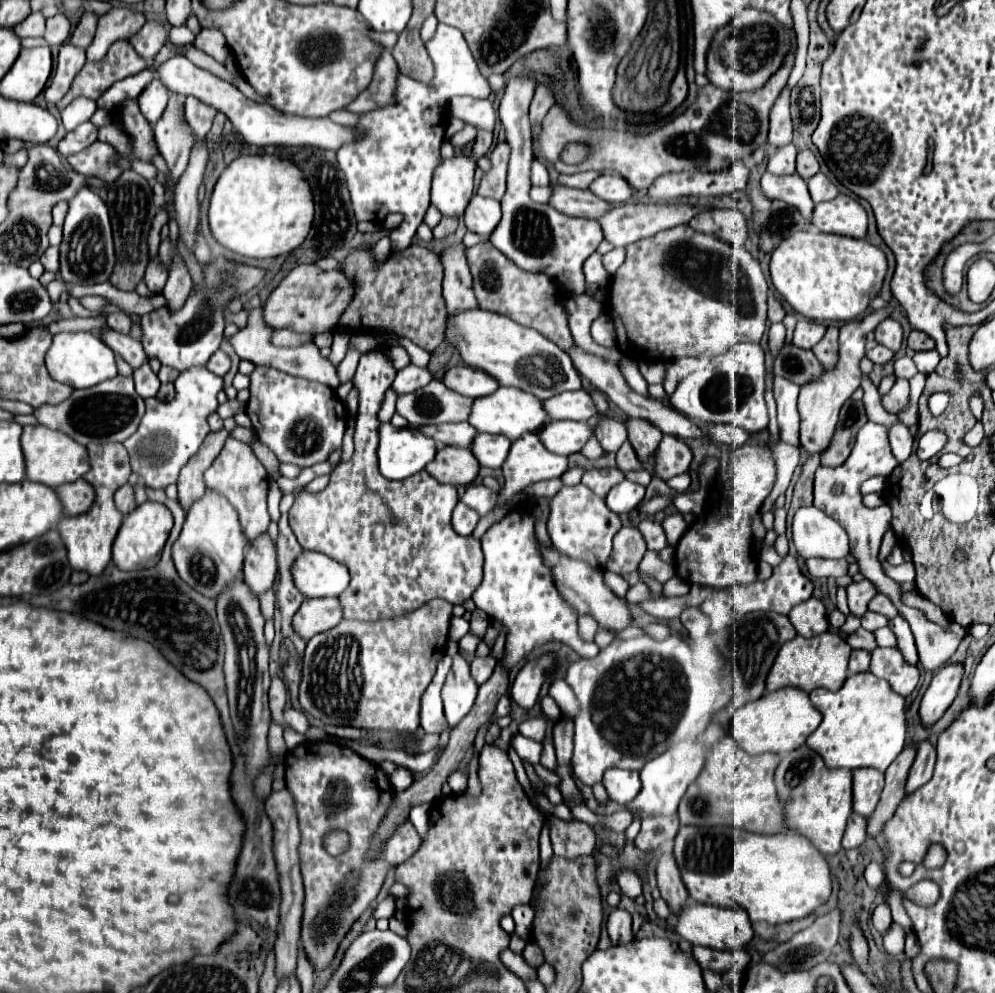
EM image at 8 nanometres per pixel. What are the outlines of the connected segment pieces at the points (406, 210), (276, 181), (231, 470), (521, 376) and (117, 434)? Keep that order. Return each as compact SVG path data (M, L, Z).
M438 24L436 34L426 42L426 50L434 62L434 78L430 84L416 82L398 74L394 104L360 114L356 124L358 138L338 150L338 166L344 172L352 208L358 220L384 220L390 212L404 216L402 224L390 231L394 250L412 244L416 228L422 224L430 206L430 184L436 166L440 166L440 146L448 122L448 100L454 96L488 98L492 94L488 80L480 74L464 36L446 24Z
M238 156L218 178L208 206L210 232L220 246L246 258L276 258L298 248L314 218L314 200L302 172L278 156Z
M228 438L222 452L218 454L218 458L212 462L212 466L204 472L204 482L206 482L206 488L212 488L216 490L218 494L224 494L224 498L228 498L228 502L236 508L238 512L238 518L240 518L240 526L242 526L242 532L250 542L254 542L260 534L266 534L268 532L268 524L270 524L270 516L268 516L268 510L266 510L266 494L268 494L268 472L274 472L278 470L278 460L276 456L262 444L262 442L254 442L254 446L250 448L248 444L236 440L236 438Z
M482 308L462 312L448 322L446 334L456 344L466 364L488 372L500 382L500 386L514 386L544 400L566 390L582 388L582 378L562 348L536 330L510 320L508 316Z
M116 376L108 382L96 384L86 390L74 390L70 398L60 404L44 404L34 410L34 416L46 428L64 432L72 436L82 446L96 442L96 444L110 444L110 442L124 442L132 436L144 416L144 400L136 394L134 382L130 376Z

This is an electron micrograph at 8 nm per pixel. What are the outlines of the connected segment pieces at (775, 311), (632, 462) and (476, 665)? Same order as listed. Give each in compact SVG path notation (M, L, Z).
M770 296L768 298L768 320L770 322L782 322L784 316L786 316L786 312L784 312L782 304L774 296Z
M628 440L618 450L616 460L618 460L618 468L622 472L626 472L626 470L638 470L640 468L640 462L638 462L638 458L636 458L636 454L634 454L634 450L632 450L632 446L630 446Z
M476 656L474 662L470 664L472 678L476 680L478 686L482 686L482 684L488 680L488 676L492 676L494 668L496 668L496 662L494 662L494 658L490 658L490 656L486 656L486 658L478 658L478 656Z

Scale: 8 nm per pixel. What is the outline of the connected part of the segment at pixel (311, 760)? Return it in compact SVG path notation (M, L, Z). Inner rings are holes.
M304 742L300 746L296 746L294 750L290 750L286 754L286 788L294 798L294 806L296 806L296 814L298 814L298 824L300 824L300 834L302 834L302 842L298 846L298 854L300 854L300 870L302 870L302 878L304 878L304 916L302 916L302 946L306 956L310 958L310 962L314 964L316 970L326 968L330 964L330 960L336 954L336 948L340 944L340 940L346 936L346 932L350 930L350 926L354 924L354 920L370 906L370 902L378 896L384 876L388 872L388 868L402 864L408 856L412 856L418 846L420 846L420 836L416 832L416 828L410 822L404 822L398 826L398 830L394 832L394 836L384 844L384 856L376 862L366 862L366 850L368 850L368 842L370 836L374 834L374 830L378 828L380 820L384 818L388 806L392 804L392 786L386 780L384 772L380 770L380 766L370 764L368 760L364 760L362 756L358 756L356 752L352 752L348 746L336 746L330 742ZM334 828L346 830L352 838L352 850L344 852L342 856L330 856L324 848L322 848L322 836Z

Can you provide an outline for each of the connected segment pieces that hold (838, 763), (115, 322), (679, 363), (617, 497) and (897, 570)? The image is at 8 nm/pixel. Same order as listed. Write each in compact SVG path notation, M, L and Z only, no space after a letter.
M872 672L848 676L838 692L824 688L812 690L810 700L820 710L822 724L810 734L806 744L824 758L828 768L856 770L870 766L886 772L892 760L902 752L906 740L904 698Z
M112 312L112 314L108 314L106 324L108 324L110 330L116 330L116 332L120 332L120 334L128 334L132 320L130 320L130 316L124 314L124 312Z
M680 358L680 360L668 362L666 364L666 376L664 376L664 382L662 382L666 394L672 394L676 384L680 382L680 378L692 374L698 366L700 366L698 358Z
M622 480L608 492L606 506L616 514L626 514L634 510L642 502L642 498L644 498L644 486L630 480Z
M884 562L882 568L884 568L884 572L886 572L892 580L896 580L896 582L912 582L914 576L916 576L912 562L904 562L904 564L900 564L900 566L890 566L888 562Z

